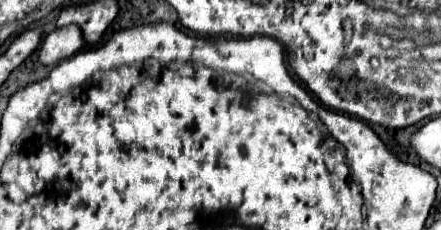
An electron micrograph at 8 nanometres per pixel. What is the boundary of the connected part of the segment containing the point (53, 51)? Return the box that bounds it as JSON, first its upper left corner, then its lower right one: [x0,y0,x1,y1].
[38,26,84,66]

